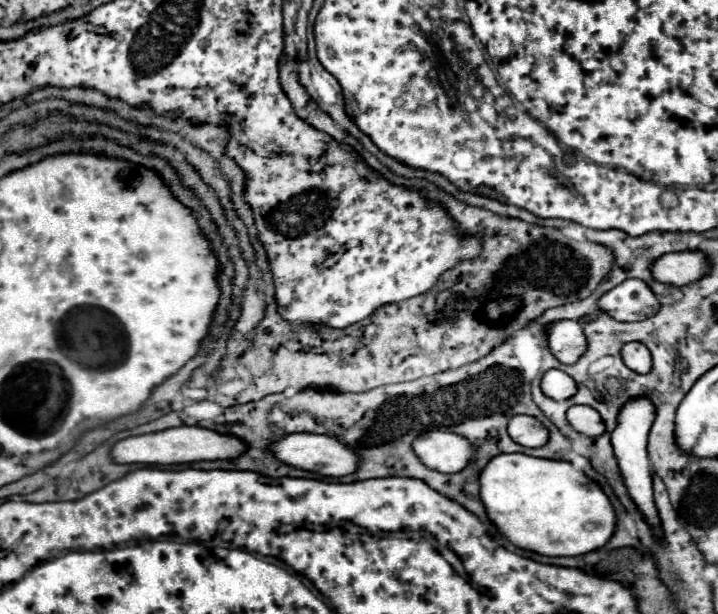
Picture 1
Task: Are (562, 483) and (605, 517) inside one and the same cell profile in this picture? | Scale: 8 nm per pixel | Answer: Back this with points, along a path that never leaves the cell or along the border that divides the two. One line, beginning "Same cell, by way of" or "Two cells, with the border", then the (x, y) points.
Same cell, by way of (577, 512)

